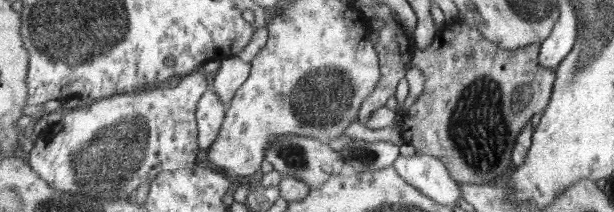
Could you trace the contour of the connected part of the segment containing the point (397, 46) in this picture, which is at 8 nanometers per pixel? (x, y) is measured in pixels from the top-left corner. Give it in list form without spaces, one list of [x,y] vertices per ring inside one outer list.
[[[392,20],[384,21],[384,27],[380,29],[379,34],[374,34],[374,42],[375,48],[380,56],[383,78],[380,79],[380,83],[376,85],[375,92],[372,92],[372,95],[367,97],[367,100],[363,103],[363,107],[359,111],[358,120],[363,125],[365,125],[368,120],[371,120],[372,112],[386,107],[388,98],[396,94],[398,82],[407,75],[414,53],[418,49],[414,34],[408,32],[400,23],[394,23]]]

